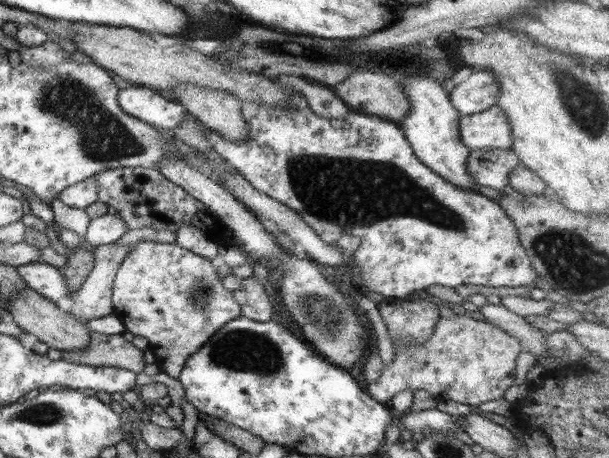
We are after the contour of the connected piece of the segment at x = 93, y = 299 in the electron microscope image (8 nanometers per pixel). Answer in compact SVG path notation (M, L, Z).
M108 244L92 248L92 252L95 255L94 267L91 269L88 278L86 278L80 289L71 295L70 301L72 301L72 308L68 311L69 314L72 313L76 319L87 322L91 319L98 319L114 313L115 309L111 300L113 282L117 269L129 251L130 246L128 245Z

